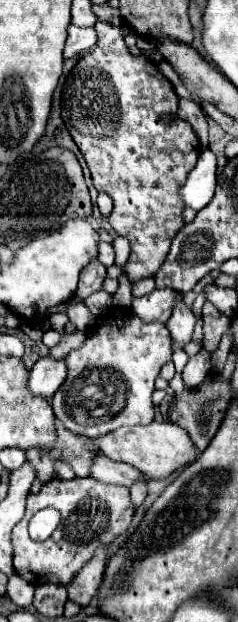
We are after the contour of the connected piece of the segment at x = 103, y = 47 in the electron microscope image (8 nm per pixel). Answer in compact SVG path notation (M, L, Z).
M98 21L94 29L98 33L96 49L82 55L72 73L66 77L62 89L62 119L86 159L96 191L110 195L114 201L114 211L108 219L112 229L130 241L132 253L124 269L130 281L136 281L142 277L152 277L160 269L164 257L168 255L172 237L182 229L184 205L180 205L176 189L192 165L196 165L200 155L200 141L188 121L176 119L172 123L164 123L160 119L160 115L176 115L178 95L164 77L158 77L160 71L156 63L142 55L134 57L128 51L122 27L108 21Z

